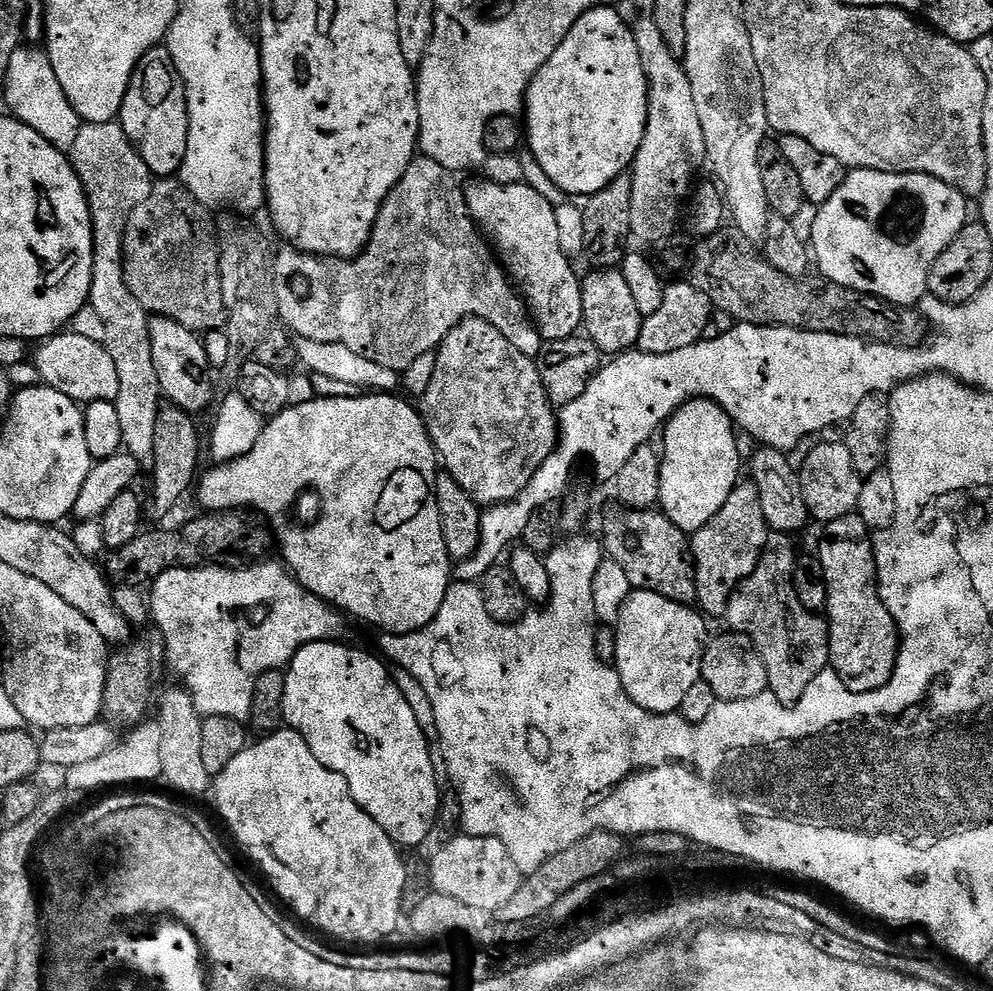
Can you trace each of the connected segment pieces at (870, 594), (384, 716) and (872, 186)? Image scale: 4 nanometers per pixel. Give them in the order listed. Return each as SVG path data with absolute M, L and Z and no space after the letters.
M858 514L843 516L825 524L822 531L824 541L820 544L818 555L822 562L822 570L826 570L828 587L826 619L830 668L851 692L873 692L891 682L900 653L900 629L896 627L890 610L886 610L880 597L880 586L876 582L876 555L872 549L874 536Z
M319 640L302 646L286 665L284 723L293 732L302 734L306 746L314 750L314 758L322 766L346 778L354 802L386 830L397 846L416 848L431 834L432 828L434 832L440 819L442 787L436 781L436 764L428 749L430 742L424 737L422 726L418 726L418 718L414 718L414 710L410 710L410 702L406 702L393 673L388 673L389 665L379 655L371 656L360 648L340 643Z
M857 168L849 171L848 177L842 182L842 186L838 186L838 190L834 190L834 198L830 198L824 204L819 205L817 212L820 213L817 214L816 221L812 224L810 252L814 257L815 263L820 263L819 275L823 279L830 282L838 282L838 286L846 286L850 290L858 290L871 296L877 296L888 304L901 304L904 308L912 308L919 305L923 296L928 295L930 266L934 266L938 254L942 254L942 250L946 250L946 246L950 246L950 242L954 242L954 238L958 238L958 234L965 224L969 223L968 204L970 204L969 197L962 195L954 186L950 186L933 176L918 174L917 172L879 172L878 170Z

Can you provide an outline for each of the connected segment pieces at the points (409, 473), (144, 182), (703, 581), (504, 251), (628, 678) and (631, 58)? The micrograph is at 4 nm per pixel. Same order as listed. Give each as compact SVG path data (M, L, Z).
M359 394L354 397L326 397L321 398L311 398L305 404L299 404L299 402L293 403L291 406L284 409L277 416L271 417L265 423L264 428L260 431L260 437L258 442L254 442L254 446L246 453L244 456L239 456L237 460L230 460L227 462L217 463L216 468L212 468L208 473L201 475L198 480L198 488L200 484L200 504L201 509L207 510L209 513L215 514L218 512L234 512L237 510L255 510L261 517L267 518L267 516L280 516L283 512L288 512L292 508L292 503L303 494L307 488L313 488L314 491L320 495L320 517L313 522L309 528L288 528L280 536L280 548L284 551L284 557L282 557L283 563L286 565L289 572L296 577L298 583L303 586L308 592L313 592L314 595L320 597L321 600L328 601L329 604L335 606L341 613L347 614L349 612L352 616L357 616L360 620L365 620L368 624L373 624L376 628L381 628L381 633L384 634L395 634L397 636L407 636L410 632L417 632L422 630L428 623L430 623L434 617L438 614L438 610L442 606L442 602L446 598L448 589L454 580L454 561L452 555L448 552L448 546L446 544L446 538L444 537L444 530L442 528L442 518L440 517L440 511L438 510L438 498L436 497L436 478L438 475L438 469L436 469L436 464L438 468L438 457L436 454L436 448L432 445L432 439L428 436L428 427L424 424L424 417L422 415L421 409L416 408L409 402L403 395L400 394Z
M118 122L81 123L77 138L72 147L67 149L66 155L82 182L92 215L94 266L88 304L106 326L103 345L118 366L120 393L114 403L118 420L122 422L124 448L135 458L137 465L151 466L154 464L154 440L162 407L162 393L150 350L149 313L144 311L138 298L134 298L126 286L123 234L132 211L142 206L146 198L150 198L154 177Z
M753 482L737 484L726 506L722 506L722 510L702 526L702 530L690 536L692 563L696 566L696 604L701 613L709 617L727 617L730 598L736 593L737 586L754 574L768 546L769 535L758 486Z
M487 178L472 180L463 185L468 215L476 221L477 228L490 241L503 269L508 273L513 285L518 289L532 323L540 331L541 341L565 340L577 335L584 322L582 310L582 280L572 269L573 261L562 250L558 238L558 218L553 201L544 196L528 182L516 185L499 185Z
M633 590L628 595L622 606L622 614L618 614L618 622L614 625L617 634L614 667L626 694L638 706L642 706L642 710L672 714L682 706L682 698L686 698L690 686L702 678L700 671L704 649L710 640L707 622L709 623L695 607L679 604L657 592Z
M607 6L591 8L586 14L582 14L582 18L578 18L578 22L574 22L574 26L570 26L566 38L562 38L558 50L554 50L554 54L550 54L550 58L542 66L542 70L538 70L538 74L534 74L526 97L527 112L526 148L532 151L537 166L544 171L544 176L549 180L549 185L552 188L561 188L564 193L572 198L580 198L576 196L587 198L598 194L606 186L610 186L610 182L614 182L614 178L625 175L636 160L636 155L642 146L642 138L646 134L648 126L648 78L644 73L642 54L638 52L638 42L635 41L635 34L629 21L624 21L614 9L607 8Z

